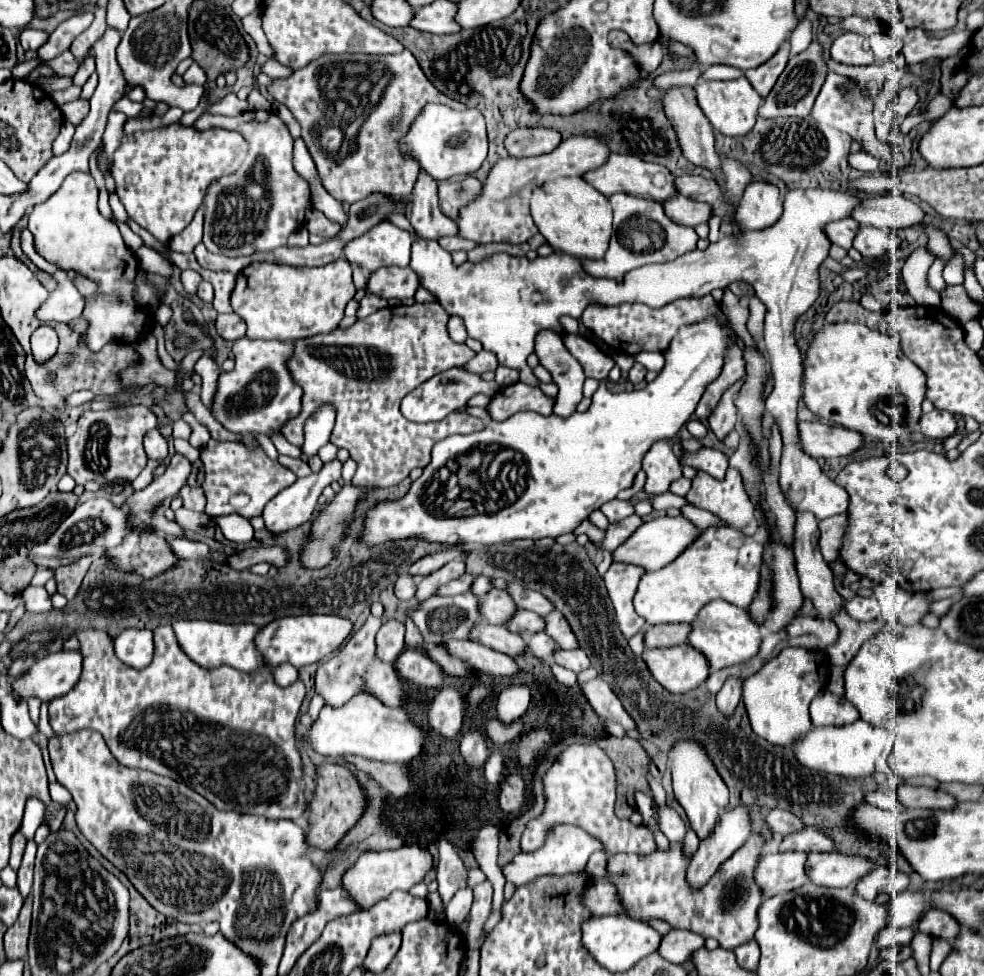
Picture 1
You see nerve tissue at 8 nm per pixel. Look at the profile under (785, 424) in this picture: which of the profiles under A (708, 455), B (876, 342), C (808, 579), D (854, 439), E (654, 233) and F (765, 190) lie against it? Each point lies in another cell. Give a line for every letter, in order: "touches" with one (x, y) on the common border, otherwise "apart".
A: apart
B: touches (801, 378)
C: touches (810, 513)
D: touches (801, 447)
E: touches (631, 269)
F: touches (764, 227)

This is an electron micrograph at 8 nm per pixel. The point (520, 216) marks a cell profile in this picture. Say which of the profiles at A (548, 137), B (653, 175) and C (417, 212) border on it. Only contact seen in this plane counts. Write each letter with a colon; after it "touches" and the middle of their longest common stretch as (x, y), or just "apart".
A: touches (536, 155)
B: touches (596, 167)
C: touches (456, 227)

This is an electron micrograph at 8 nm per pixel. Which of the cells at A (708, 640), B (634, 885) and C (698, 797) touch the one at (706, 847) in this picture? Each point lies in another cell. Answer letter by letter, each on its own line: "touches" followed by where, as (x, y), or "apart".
A: apart
B: touches (715, 873)
C: touches (716, 826)

